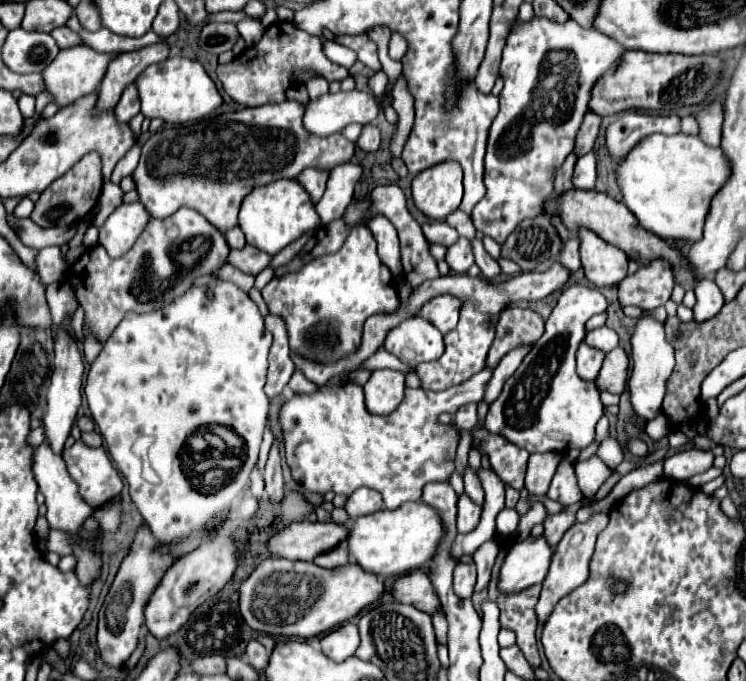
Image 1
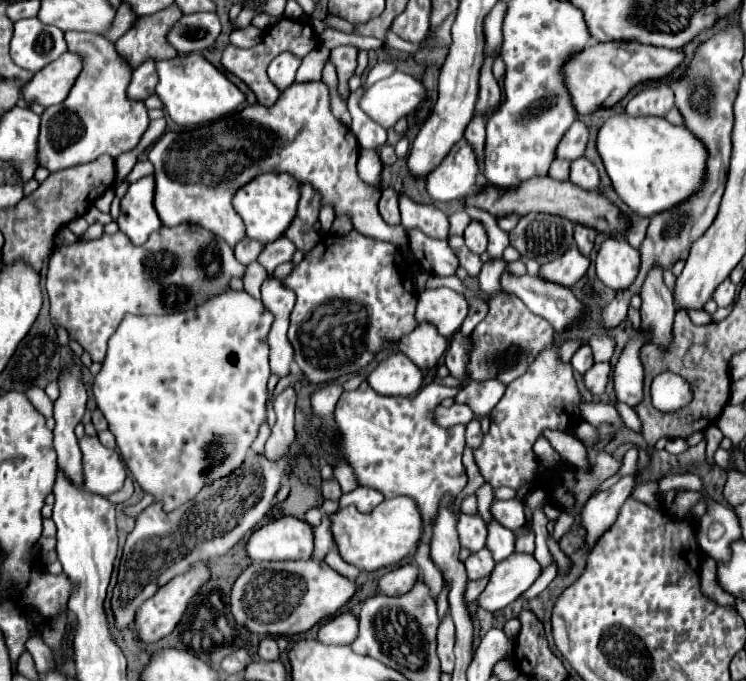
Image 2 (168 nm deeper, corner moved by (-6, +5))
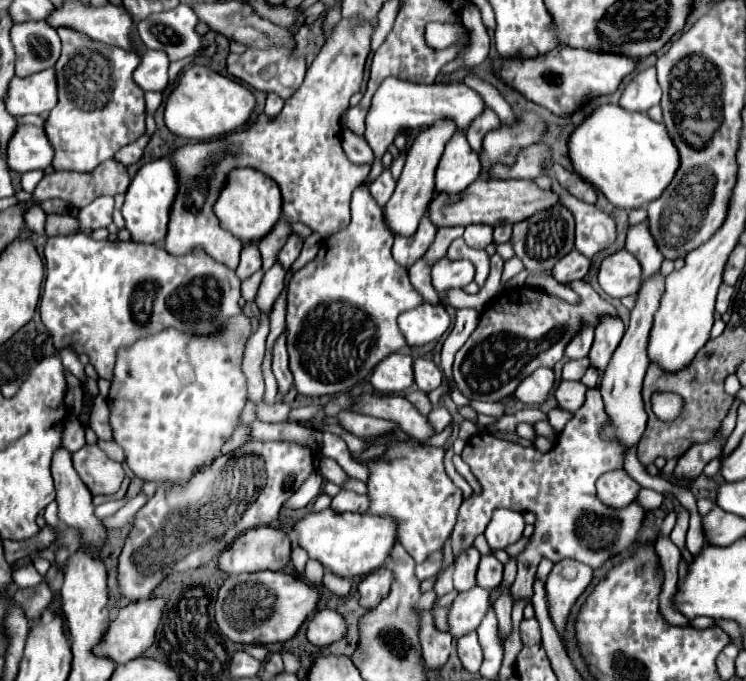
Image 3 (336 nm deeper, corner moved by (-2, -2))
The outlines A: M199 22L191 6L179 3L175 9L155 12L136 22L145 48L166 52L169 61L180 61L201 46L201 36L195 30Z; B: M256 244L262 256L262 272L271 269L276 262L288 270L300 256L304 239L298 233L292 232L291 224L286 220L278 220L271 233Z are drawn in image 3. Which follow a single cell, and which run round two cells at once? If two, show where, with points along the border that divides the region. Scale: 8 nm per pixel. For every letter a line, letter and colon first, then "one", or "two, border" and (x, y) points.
A: one
B: two, border (291, 231), (276, 255), (277, 261)

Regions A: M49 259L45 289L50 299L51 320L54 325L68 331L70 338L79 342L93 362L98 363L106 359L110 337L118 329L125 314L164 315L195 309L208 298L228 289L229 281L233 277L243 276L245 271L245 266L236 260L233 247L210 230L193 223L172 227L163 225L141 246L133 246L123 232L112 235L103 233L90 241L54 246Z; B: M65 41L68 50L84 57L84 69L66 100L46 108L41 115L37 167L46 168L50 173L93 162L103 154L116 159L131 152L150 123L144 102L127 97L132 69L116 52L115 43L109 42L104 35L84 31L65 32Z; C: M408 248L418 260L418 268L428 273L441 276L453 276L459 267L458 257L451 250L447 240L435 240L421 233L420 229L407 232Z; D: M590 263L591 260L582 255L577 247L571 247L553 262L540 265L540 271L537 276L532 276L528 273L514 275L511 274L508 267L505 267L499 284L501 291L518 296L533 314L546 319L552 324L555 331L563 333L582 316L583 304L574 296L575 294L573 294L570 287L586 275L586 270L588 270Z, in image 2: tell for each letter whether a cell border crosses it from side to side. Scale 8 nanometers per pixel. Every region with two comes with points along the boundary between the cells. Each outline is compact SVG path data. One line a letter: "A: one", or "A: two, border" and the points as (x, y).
A: one
B: one
C: one
D: two, border (536, 276), (553, 282), (569, 288)

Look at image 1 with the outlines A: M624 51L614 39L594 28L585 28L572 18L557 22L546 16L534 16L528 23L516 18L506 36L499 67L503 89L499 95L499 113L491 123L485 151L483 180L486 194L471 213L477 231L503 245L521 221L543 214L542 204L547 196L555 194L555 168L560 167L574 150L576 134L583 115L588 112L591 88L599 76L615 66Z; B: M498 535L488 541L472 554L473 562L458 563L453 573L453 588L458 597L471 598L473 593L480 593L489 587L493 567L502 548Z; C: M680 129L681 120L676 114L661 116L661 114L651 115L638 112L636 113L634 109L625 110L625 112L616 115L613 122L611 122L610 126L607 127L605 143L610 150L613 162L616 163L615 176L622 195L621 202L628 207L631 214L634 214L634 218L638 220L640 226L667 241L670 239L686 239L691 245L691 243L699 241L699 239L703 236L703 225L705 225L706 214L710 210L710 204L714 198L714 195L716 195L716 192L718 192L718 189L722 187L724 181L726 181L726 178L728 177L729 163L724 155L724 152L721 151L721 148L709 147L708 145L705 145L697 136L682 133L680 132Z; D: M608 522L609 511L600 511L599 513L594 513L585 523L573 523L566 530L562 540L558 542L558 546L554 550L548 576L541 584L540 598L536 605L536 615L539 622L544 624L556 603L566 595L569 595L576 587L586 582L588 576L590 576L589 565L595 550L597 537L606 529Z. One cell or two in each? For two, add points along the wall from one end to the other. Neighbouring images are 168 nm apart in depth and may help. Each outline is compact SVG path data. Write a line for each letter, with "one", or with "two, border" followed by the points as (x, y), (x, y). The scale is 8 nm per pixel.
A: one
B: two, border (473, 561), (476, 567), (473, 592)
C: two, border (680, 132), (669, 135), (659, 132), (647, 134), (615, 162)
D: one

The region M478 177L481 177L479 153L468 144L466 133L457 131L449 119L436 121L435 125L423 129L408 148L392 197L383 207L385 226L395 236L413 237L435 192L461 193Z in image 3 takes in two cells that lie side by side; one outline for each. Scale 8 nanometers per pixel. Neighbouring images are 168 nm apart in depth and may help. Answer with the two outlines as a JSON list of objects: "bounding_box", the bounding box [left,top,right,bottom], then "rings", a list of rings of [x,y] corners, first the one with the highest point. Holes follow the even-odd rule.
[{"bounding_box":[383,119,457,237],"rings":[[[449,119],[436,121],[435,125],[423,129],[408,148],[406,162],[393,190],[392,197],[383,207],[385,226],[392,234],[401,237],[413,237],[418,224],[427,214],[428,206],[435,194],[435,171],[448,140],[455,136],[457,130]]]},{"bounding_box":[435,131,481,193],"rings":[[[457,131],[455,136],[448,140],[444,153],[440,157],[440,162],[435,171],[435,192],[461,193],[478,177],[481,177],[479,153],[476,153],[468,144],[466,133]]]}]

